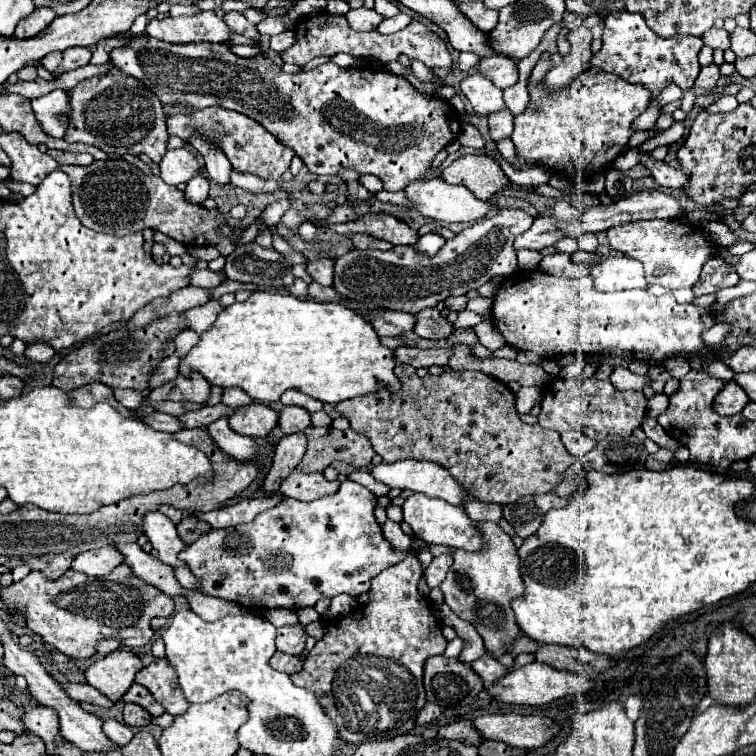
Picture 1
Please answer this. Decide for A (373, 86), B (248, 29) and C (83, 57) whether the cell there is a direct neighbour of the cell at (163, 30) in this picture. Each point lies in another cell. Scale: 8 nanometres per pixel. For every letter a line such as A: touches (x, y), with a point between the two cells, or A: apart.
A: touches (182, 43)
B: touches (227, 25)
C: apart

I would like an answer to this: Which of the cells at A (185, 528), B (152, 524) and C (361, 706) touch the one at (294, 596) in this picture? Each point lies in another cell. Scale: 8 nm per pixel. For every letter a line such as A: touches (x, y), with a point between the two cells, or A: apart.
A: touches (199, 537)
B: touches (179, 557)
C: touches (384, 569)

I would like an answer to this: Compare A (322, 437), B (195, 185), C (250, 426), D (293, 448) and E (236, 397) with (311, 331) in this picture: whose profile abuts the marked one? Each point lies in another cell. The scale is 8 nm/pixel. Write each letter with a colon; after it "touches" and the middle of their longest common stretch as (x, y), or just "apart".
A: apart
B: apart
C: touches (260, 401)
D: apart
E: touches (241, 389)

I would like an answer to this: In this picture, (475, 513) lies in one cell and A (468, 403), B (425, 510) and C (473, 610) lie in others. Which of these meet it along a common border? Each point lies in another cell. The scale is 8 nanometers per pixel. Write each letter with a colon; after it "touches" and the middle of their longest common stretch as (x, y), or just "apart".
A: touches (486, 501)
B: touches (468, 515)
C: touches (488, 521)

